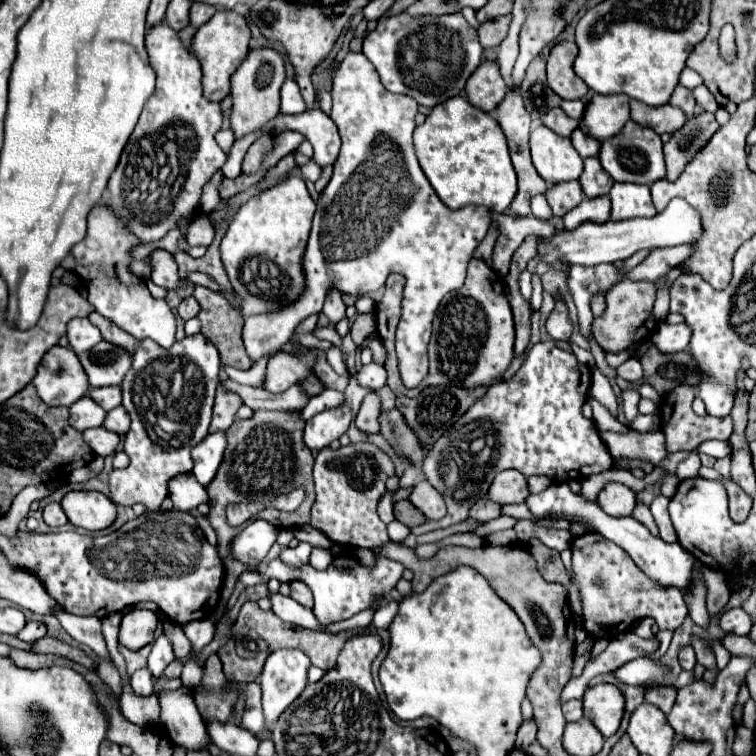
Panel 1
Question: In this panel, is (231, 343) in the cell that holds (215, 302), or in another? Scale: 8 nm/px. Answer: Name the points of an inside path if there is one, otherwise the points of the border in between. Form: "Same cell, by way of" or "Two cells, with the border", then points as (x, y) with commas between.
Same cell, by way of (225, 323)

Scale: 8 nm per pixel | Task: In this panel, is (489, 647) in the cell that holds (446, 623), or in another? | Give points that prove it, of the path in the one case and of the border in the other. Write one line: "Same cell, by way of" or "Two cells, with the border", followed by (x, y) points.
Same cell, by way of (473, 646)

